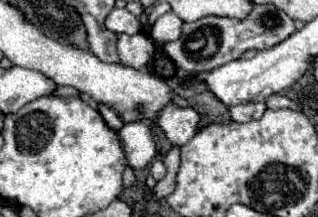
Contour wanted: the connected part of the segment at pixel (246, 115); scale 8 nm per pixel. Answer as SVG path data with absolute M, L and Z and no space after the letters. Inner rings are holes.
M260 101L260 103L242 103L242 105L230 107L230 117L236 123L246 123L246 121L252 121L252 119L260 119L264 115L264 111L266 111L264 101Z

